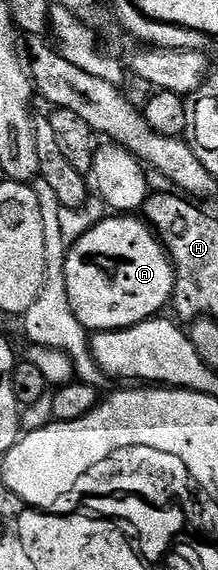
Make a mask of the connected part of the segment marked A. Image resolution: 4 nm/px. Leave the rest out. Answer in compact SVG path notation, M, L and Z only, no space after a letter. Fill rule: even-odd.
M116 213L111 217L101 219L82 238L75 240L67 248L64 260L64 288L68 294L68 304L74 317L78 317L80 324L90 333L117 331L159 316L163 312L160 310L171 304L175 289L175 269L152 227L143 218L128 213Z

